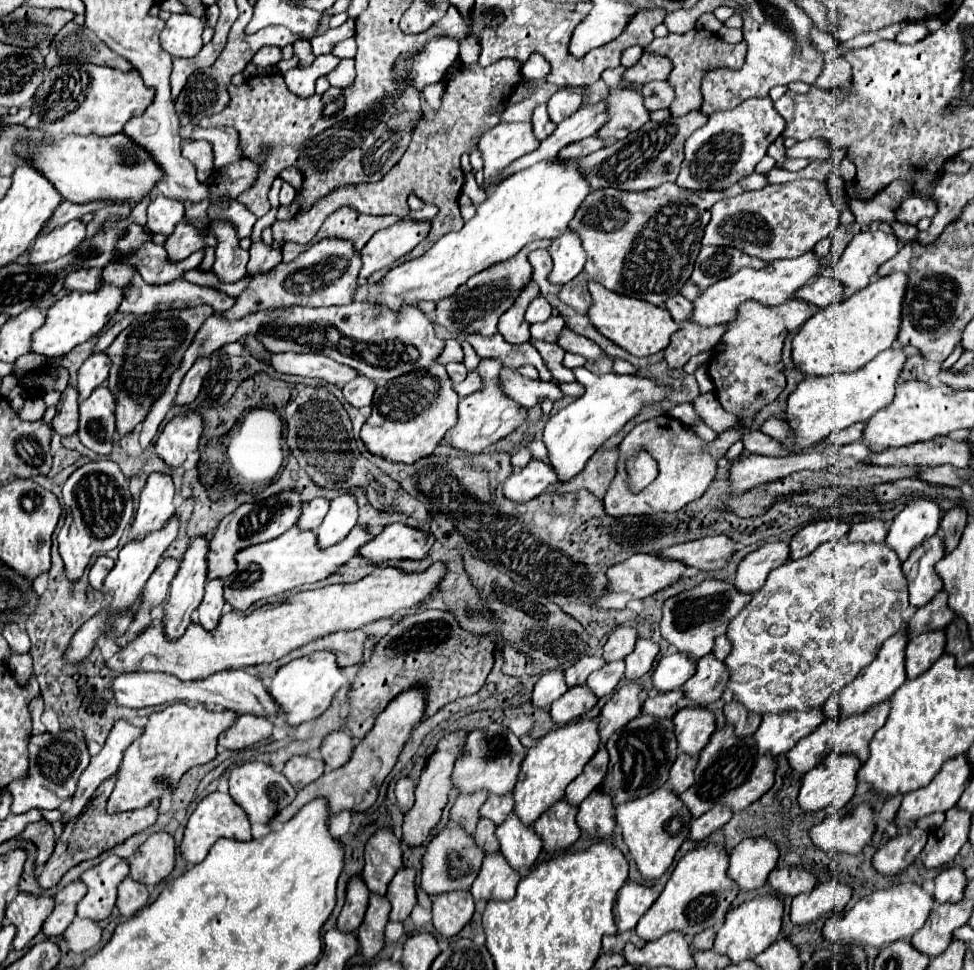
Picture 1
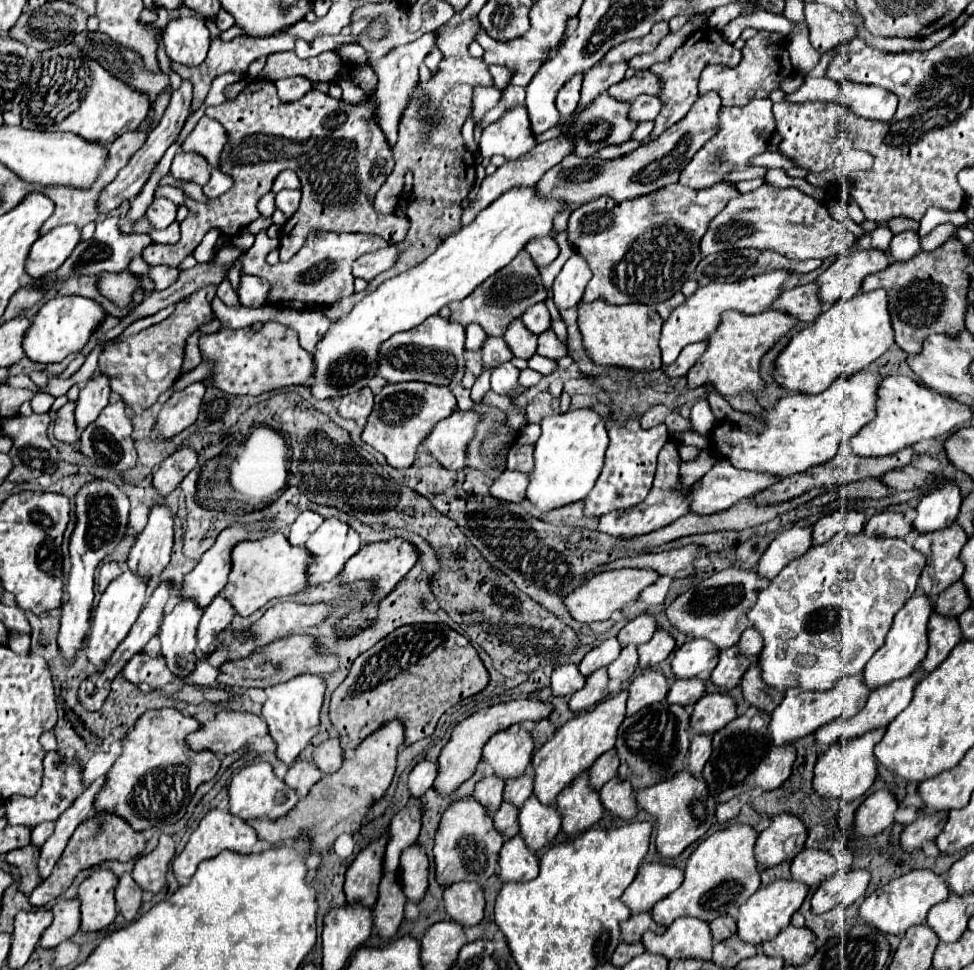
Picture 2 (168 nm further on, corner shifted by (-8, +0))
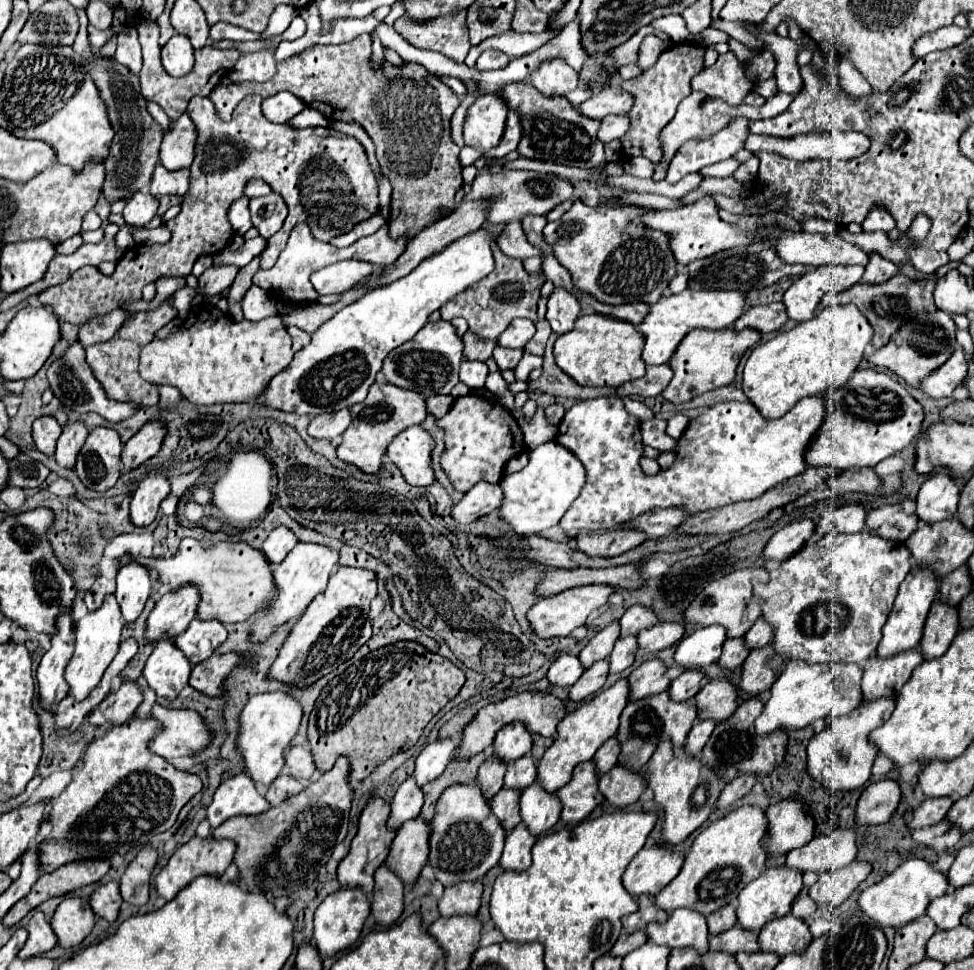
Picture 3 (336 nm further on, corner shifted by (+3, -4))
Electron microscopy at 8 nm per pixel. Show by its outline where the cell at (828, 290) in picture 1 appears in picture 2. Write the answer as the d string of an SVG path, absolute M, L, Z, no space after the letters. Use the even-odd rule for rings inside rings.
M816 284L796 286L792 290L784 290L776 302L772 302L770 310L780 310L786 314L792 314L800 322L812 322L820 314L820 298L816 298Z

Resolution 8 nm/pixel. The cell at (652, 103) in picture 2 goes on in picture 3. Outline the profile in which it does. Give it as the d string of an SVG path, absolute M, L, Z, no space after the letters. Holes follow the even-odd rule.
M611 114L601 120L601 128L597 136L601 142L611 142L615 138L621 138L627 132L627 126L631 126L627 114Z

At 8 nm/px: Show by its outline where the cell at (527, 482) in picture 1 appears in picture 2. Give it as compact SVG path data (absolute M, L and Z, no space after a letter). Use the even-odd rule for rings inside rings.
M504 470L490 486L490 496L506 502L522 502L526 494L526 482L528 482L528 474Z

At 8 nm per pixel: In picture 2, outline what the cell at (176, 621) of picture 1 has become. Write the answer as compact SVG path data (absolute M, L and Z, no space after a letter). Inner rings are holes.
M180 600L174 610L164 616L160 626L160 640L162 640L162 656L172 674L178 678L186 678L192 674L196 666L196 628L202 616L198 606L192 606L190 600Z

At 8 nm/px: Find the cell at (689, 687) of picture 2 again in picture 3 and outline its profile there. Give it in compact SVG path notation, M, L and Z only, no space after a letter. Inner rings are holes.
M685 670L681 676L677 676L671 686L669 686L669 696L675 702L681 700L691 700L695 698L695 694L699 692L699 682L701 682L703 674L699 670Z

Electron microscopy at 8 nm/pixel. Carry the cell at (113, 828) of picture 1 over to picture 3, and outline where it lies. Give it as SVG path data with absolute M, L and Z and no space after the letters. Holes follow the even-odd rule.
M95 858L87 862L69 862L67 866L61 866L59 870L53 872L43 872L39 880L35 882L31 894L27 898L21 898L3 918L5 926L15 926L23 916L27 916L33 908L37 908L41 902L53 898L53 896L63 896L67 892L73 892L85 884L101 880L109 872L111 864L107 858Z

